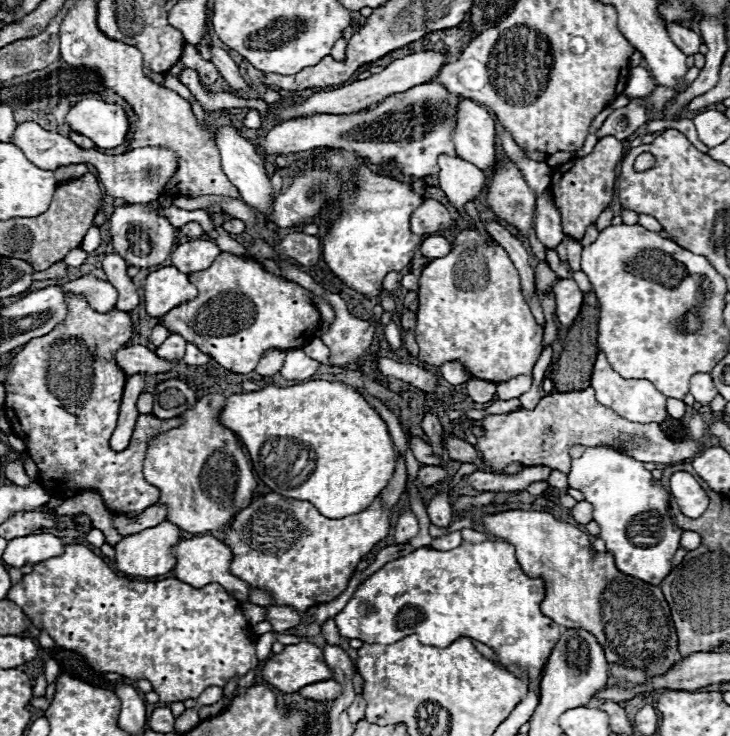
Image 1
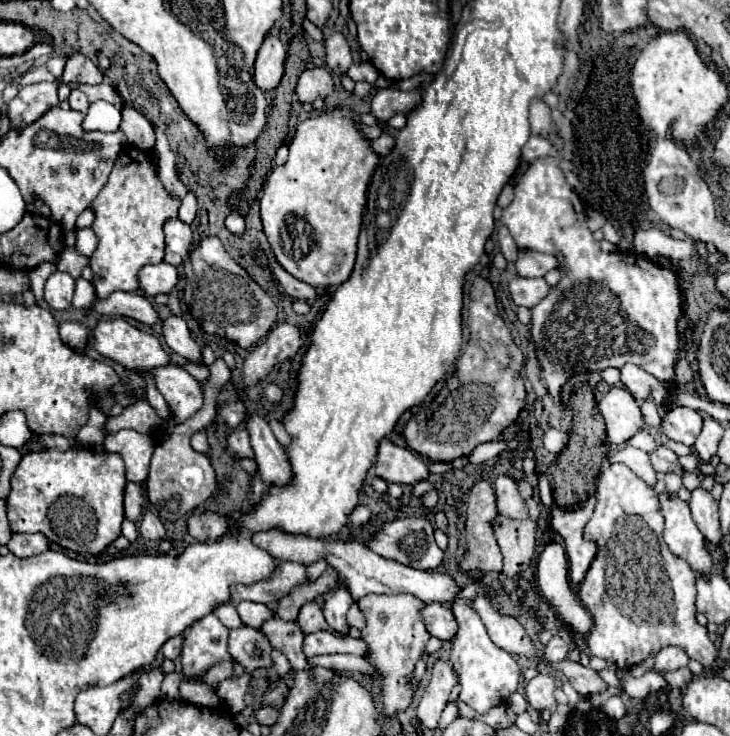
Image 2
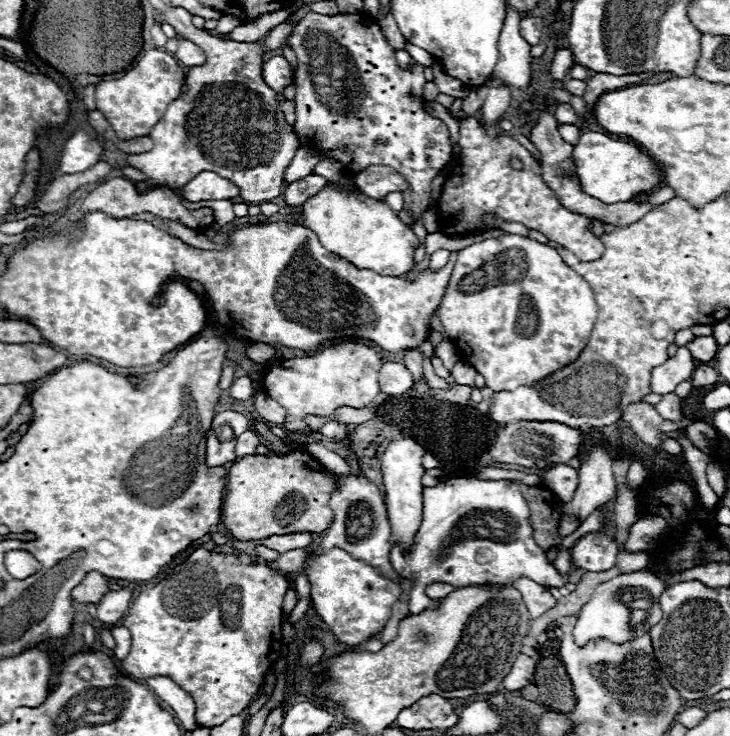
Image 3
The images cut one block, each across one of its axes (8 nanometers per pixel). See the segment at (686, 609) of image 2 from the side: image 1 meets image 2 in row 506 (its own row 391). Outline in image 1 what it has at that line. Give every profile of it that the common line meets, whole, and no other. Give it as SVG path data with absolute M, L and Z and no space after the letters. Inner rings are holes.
M598 352L598 358L596 358L596 364L594 364L594 370L592 370L592 378L590 378L590 386L594 388L598 402L616 410L620 416L624 416L632 422L642 422L642 424L658 422L660 424L668 416L666 396L662 392L658 392L650 384L650 380L626 380L626 378L618 376L618 372L614 372L610 368L604 352Z

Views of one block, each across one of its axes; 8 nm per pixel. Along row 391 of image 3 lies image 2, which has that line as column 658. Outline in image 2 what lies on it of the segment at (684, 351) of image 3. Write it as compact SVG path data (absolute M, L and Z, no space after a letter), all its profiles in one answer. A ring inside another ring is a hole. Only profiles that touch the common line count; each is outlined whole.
M662 648L656 656L654 656L654 666L652 670L658 672L658 674L668 674L668 672L674 672L678 670L680 666L686 666L688 664L688 656L686 652L682 652L682 648Z

